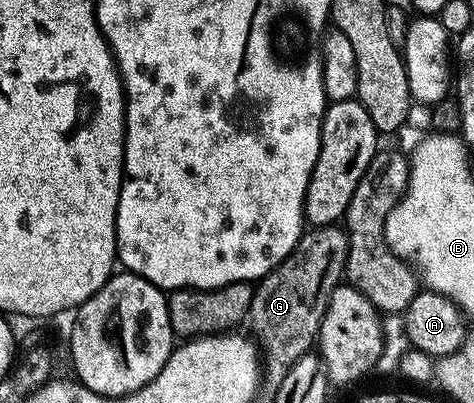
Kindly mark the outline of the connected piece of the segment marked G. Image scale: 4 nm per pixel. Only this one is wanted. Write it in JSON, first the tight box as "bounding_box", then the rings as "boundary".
{"bounding_box":[247,227,348,387],"boundary":[[[313,227],[301,235],[291,254],[255,285],[252,309],[248,311],[247,319],[250,324],[252,320],[251,335],[258,345],[264,378],[269,387],[279,385],[298,358],[313,351],[330,294],[341,283],[347,260],[348,238],[343,227]]]}

